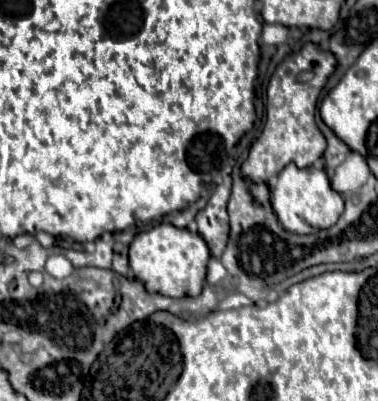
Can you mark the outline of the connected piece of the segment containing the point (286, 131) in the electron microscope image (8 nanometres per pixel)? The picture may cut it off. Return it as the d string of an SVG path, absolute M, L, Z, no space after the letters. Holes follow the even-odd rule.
M305 44L299 54L287 56L277 66L267 86L265 128L261 136L251 144L249 156L241 166L241 178L245 182L269 182L271 176L277 176L289 162L297 164L299 168L307 168L323 156L325 138L315 124L315 104L335 66L335 58L329 52L319 50L315 44ZM301 72L309 72L311 76L305 82L297 82Z

